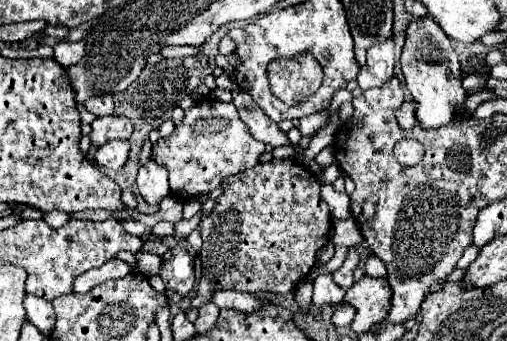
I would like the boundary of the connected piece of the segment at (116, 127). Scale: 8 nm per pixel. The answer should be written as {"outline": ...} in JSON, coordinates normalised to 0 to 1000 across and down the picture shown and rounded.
{"outline":[[[213,337],[213,343],[185,349],[176,402],[179,419],[195,431],[215,411],[254,411],[256,390],[260,390],[256,349],[233,343],[233,337]]]}

